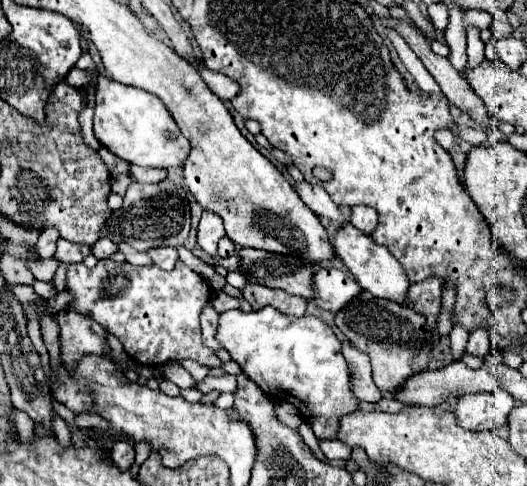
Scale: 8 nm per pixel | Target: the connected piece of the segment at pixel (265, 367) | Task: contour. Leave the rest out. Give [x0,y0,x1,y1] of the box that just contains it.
[216,306,360,438]

